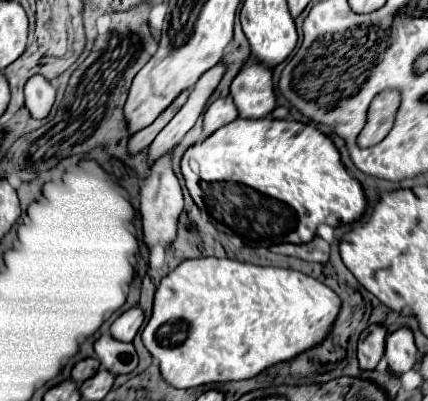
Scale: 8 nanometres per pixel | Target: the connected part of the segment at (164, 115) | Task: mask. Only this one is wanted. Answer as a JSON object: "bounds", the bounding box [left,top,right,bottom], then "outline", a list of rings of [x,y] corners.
{"bounds":[129,90,189,154],"outline":[[[183,90],[183,92],[159,114],[159,118],[157,118],[153,124],[141,128],[139,132],[135,132],[135,134],[131,136],[131,140],[129,140],[129,152],[131,152],[131,154],[143,150],[145,146],[149,146],[149,144],[155,140],[155,136],[169,124],[169,120],[171,120],[171,118],[177,114],[177,110],[185,104],[187,94],[189,94],[189,90]]]}

